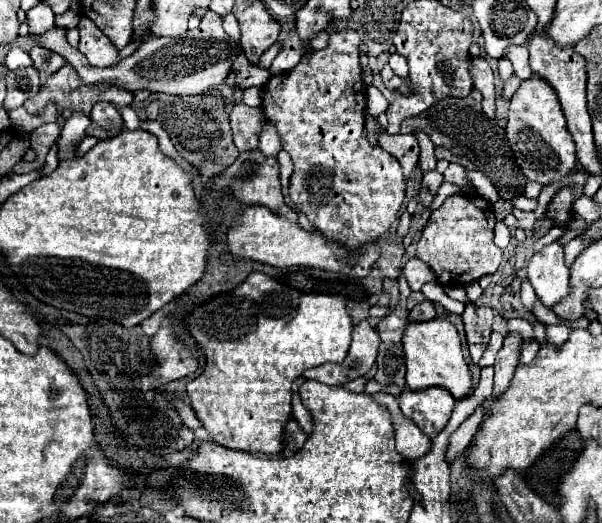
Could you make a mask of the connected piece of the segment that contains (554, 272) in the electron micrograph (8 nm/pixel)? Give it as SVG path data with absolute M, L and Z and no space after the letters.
M554 241L532 255L528 263L528 279L538 295L538 299L552 307L564 295L568 295L568 267L564 263L564 247Z

